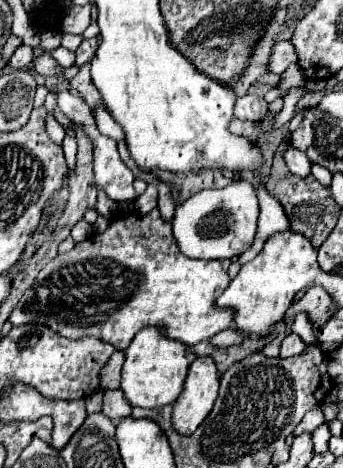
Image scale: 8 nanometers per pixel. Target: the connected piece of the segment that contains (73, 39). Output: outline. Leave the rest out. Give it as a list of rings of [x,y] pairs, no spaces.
[[[62,32],[62,46],[66,50],[70,50],[70,52],[76,52],[76,48],[80,46],[82,40],[84,40],[82,34],[66,34],[66,32]]]

